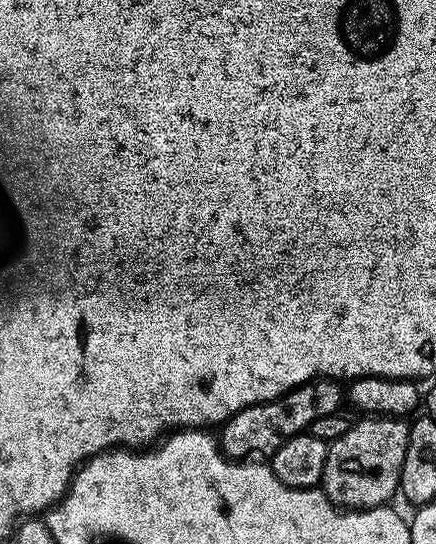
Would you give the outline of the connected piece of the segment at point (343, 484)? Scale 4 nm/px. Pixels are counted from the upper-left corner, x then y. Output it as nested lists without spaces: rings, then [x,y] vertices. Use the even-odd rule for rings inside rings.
[[[363,416],[360,422],[352,421],[343,436],[327,447],[327,459],[321,489],[325,497],[343,510],[371,510],[374,506],[390,503],[394,494],[400,493],[401,468],[405,464],[405,452],[409,448],[410,425],[404,419],[390,416]]]

